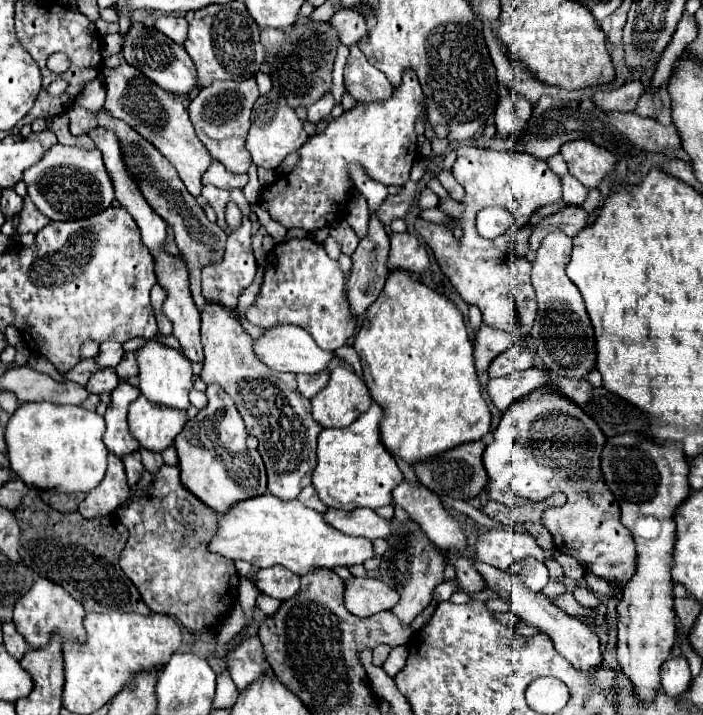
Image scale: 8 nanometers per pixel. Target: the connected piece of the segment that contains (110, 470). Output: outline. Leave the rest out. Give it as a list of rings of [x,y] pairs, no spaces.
[[[109,454],[109,466],[107,466],[105,478],[97,488],[87,492],[85,500],[79,504],[79,512],[85,518],[111,514],[121,502],[127,500],[129,494],[131,494],[131,488],[127,486],[127,480],[125,480],[123,462],[117,460],[117,456]]]

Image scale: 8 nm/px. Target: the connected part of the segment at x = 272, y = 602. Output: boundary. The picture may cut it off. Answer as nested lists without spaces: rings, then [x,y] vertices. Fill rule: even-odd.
[[[259,594],[259,598],[257,598],[257,608],[263,610],[265,616],[273,616],[279,606],[281,606],[281,600],[275,600],[275,598],[271,598],[271,596]]]

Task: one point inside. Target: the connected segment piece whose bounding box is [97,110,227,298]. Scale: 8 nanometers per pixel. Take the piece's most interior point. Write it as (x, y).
(199, 240)

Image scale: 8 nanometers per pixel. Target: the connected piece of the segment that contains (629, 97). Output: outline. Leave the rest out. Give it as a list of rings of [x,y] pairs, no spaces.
[[[631,80],[627,84],[623,84],[617,90],[609,90],[609,92],[595,92],[593,94],[593,102],[597,108],[601,110],[617,110],[617,112],[633,112],[637,106],[637,100],[643,94],[643,84],[639,80]]]

